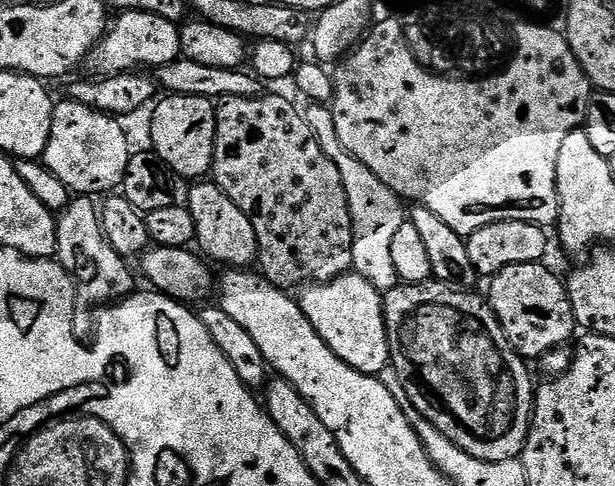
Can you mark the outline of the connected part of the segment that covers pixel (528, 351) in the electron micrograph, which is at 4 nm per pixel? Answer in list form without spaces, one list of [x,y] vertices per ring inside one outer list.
[[[545,263],[504,266],[495,276],[489,277],[490,309],[496,314],[508,342],[518,355],[533,362],[537,356],[558,348],[576,332],[574,311],[570,295],[566,293],[563,277],[549,272]]]

